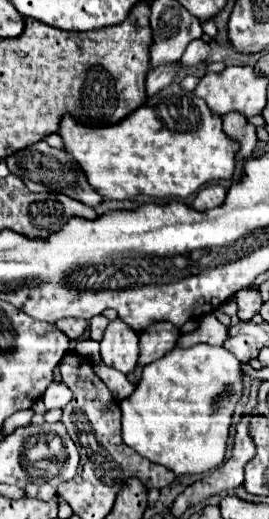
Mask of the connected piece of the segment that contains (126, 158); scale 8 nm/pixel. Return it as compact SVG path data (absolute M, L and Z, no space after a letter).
M172 82L160 90L156 98L150 98L148 104L140 106L134 114L130 114L130 118L124 118L116 126L88 128L66 116L60 126L60 136L66 152L76 158L88 182L106 200L134 200L140 194L158 200L188 198L206 184L230 180L234 176L238 154L238 142L234 142L222 130L222 118L218 118L218 114L210 114L206 102L202 102L202 98L198 98L194 92L186 92L178 82Z

